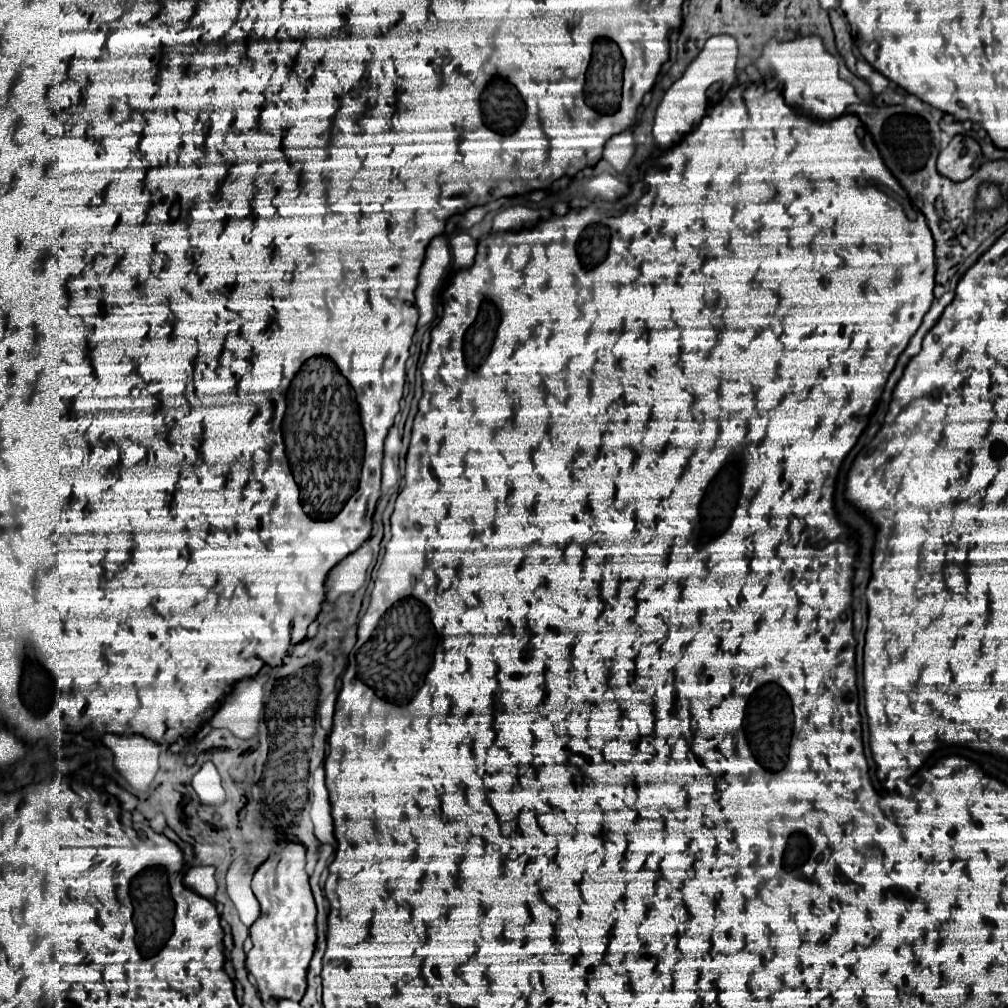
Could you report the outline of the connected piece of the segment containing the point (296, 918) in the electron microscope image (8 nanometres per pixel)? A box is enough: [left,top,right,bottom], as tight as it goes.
[247,841,315,1001]

